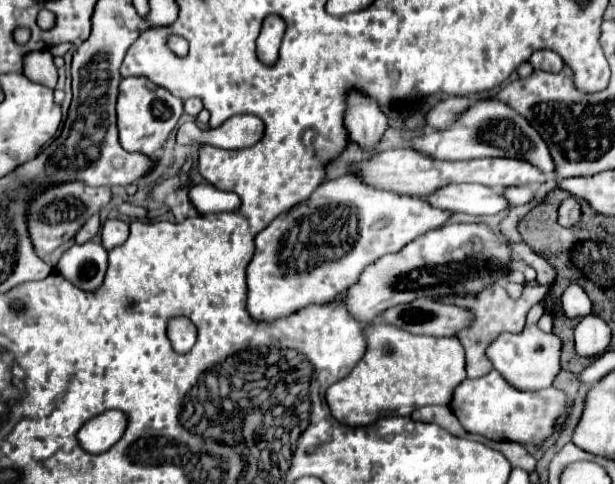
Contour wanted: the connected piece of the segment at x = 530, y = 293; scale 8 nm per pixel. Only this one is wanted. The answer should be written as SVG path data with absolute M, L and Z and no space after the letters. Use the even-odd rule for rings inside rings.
M494 283L487 285L483 291L479 291L477 295L441 295L441 297L433 297L435 301L443 301L443 303L451 303L455 307L467 309L473 313L473 323L465 329L461 329L459 333L455 333L455 337L461 341L461 345L465 347L465 371L469 379L477 379L487 375L493 367L485 357L485 347L503 331L507 333L519 333L525 327L525 315L527 311L537 305L543 295L547 293L549 287L544 285L525 285L519 299L511 299L509 293L503 287Z

